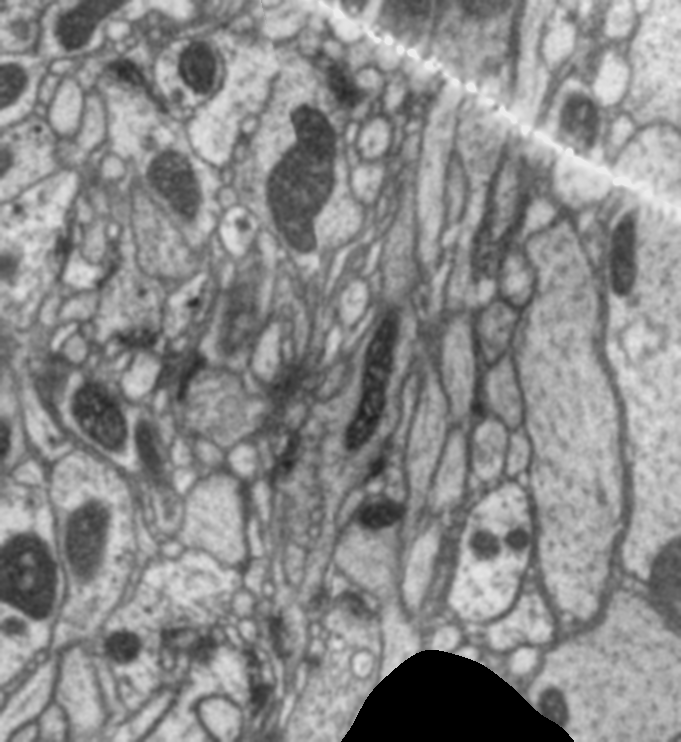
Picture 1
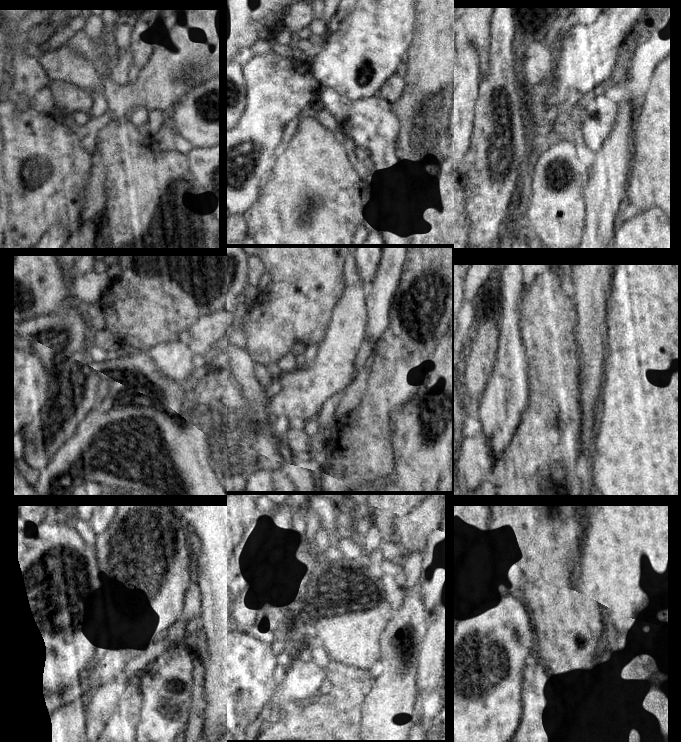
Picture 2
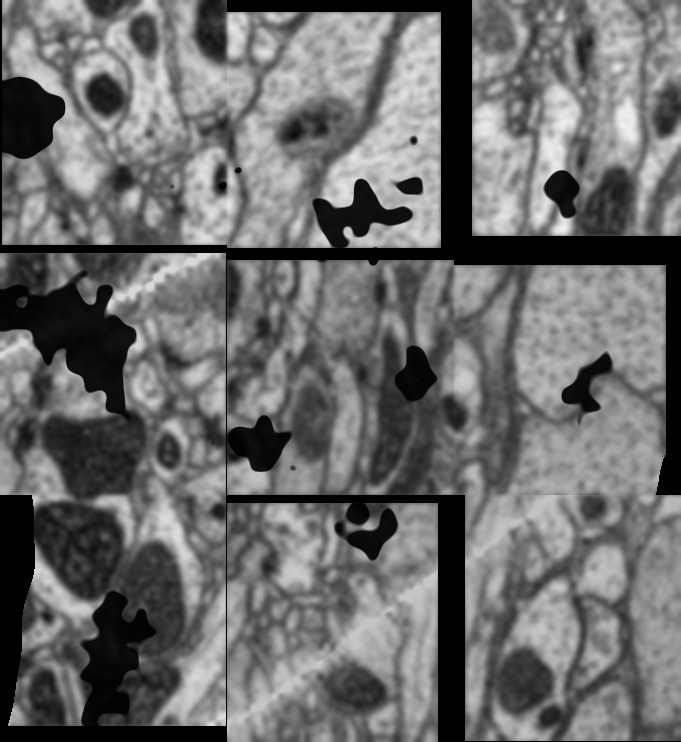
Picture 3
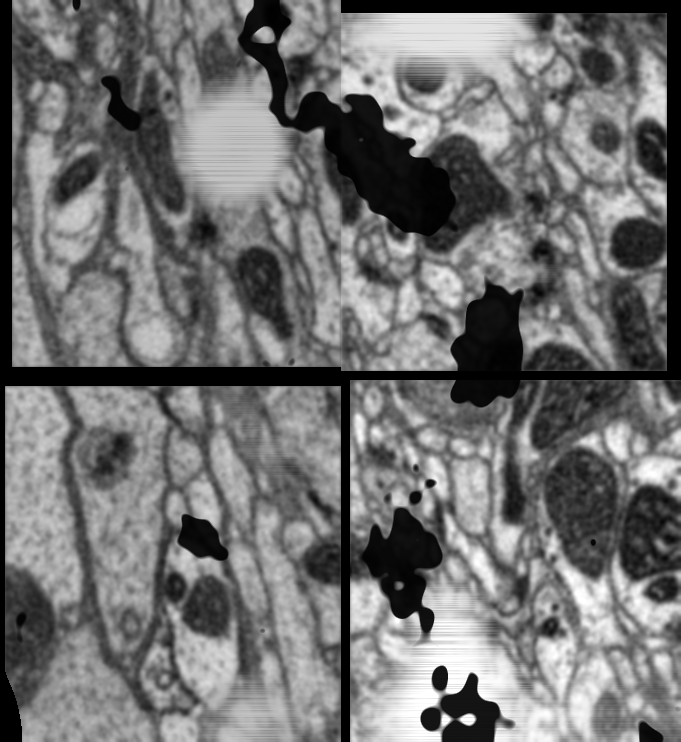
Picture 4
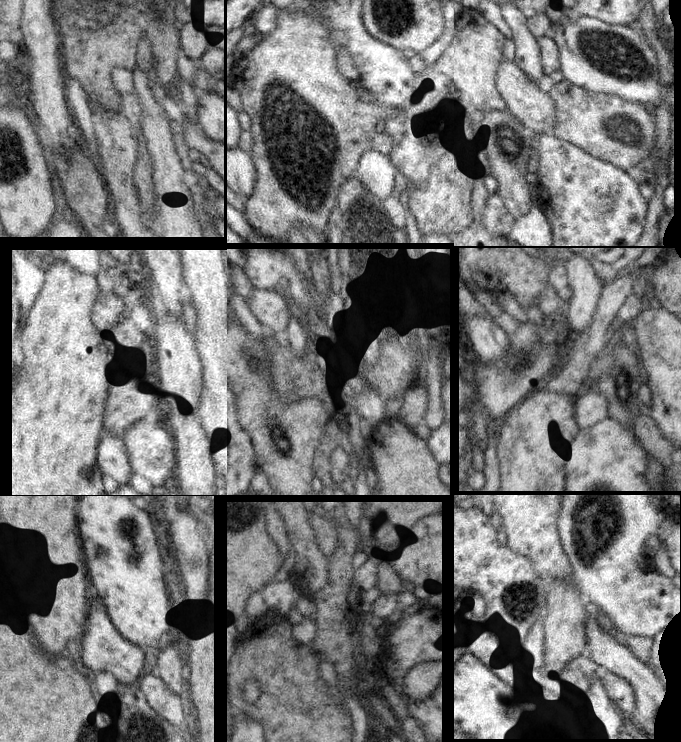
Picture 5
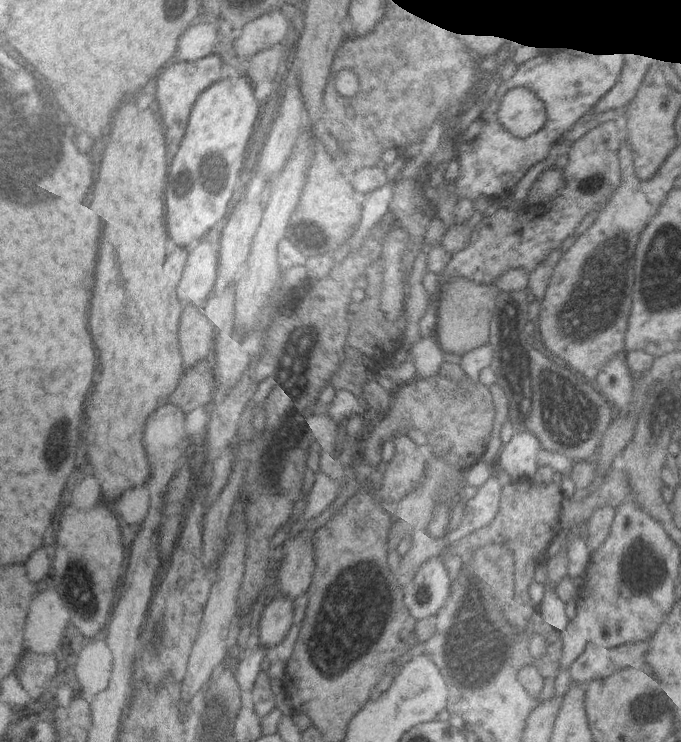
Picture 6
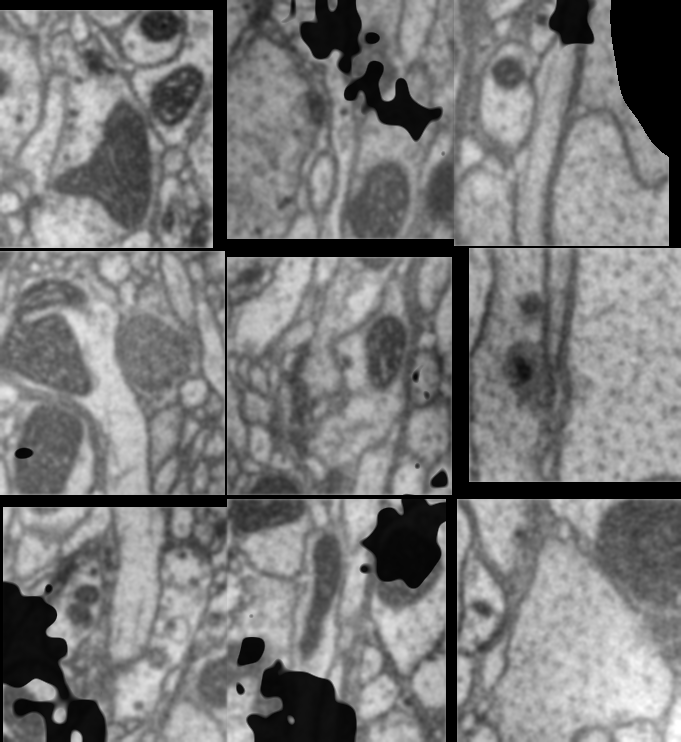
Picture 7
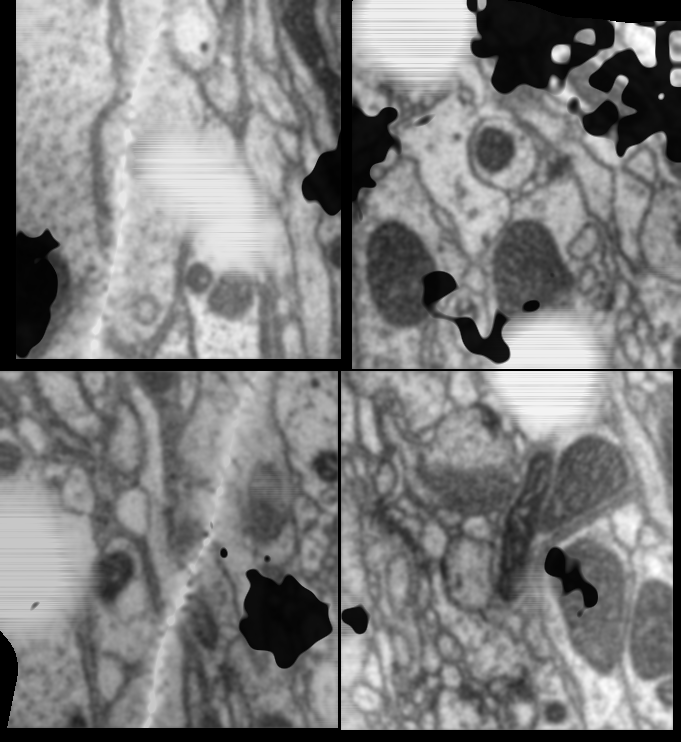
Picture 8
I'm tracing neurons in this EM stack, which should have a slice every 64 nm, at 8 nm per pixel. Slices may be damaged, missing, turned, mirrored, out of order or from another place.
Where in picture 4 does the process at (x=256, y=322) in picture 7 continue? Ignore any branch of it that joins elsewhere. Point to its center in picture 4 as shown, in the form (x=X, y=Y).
(x=329, y=306)

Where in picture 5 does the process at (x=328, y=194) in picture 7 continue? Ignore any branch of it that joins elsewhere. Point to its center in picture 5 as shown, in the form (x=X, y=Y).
(x=215, y=114)

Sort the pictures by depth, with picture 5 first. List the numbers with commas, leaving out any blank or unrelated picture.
5, 1, 6, 8, 4, 3, 2, 7

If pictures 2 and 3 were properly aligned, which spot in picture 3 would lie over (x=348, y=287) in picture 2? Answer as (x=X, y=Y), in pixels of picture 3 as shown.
(x=533, y=210)

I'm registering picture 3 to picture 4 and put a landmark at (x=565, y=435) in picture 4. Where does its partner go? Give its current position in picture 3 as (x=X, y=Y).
(x=149, y=672)

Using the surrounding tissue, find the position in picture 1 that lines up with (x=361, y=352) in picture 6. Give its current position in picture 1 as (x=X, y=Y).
(x=312, y=457)

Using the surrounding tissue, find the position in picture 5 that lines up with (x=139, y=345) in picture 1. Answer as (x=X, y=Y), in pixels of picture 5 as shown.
(x=481, y=293)

